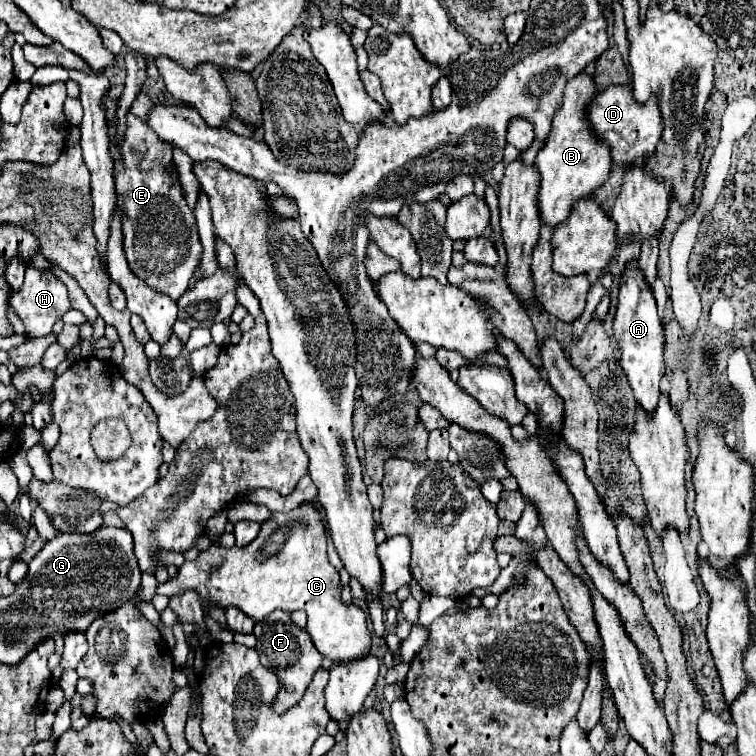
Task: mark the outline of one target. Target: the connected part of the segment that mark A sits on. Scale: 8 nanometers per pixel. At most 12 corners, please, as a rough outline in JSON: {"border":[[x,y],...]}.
{"border":[[631,261],[613,333],[637,405],[653,415],[665,375],[655,297]]}

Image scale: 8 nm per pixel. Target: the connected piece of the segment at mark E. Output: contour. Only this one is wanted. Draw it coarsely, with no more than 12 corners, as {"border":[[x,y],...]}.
{"border":[[103,97],[129,269],[173,301],[203,253],[165,145]]}

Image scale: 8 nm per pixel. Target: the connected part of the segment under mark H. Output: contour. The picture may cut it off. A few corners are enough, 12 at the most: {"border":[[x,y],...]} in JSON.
{"border":[[28,266],[11,307],[25,331],[47,337],[69,311],[67,287]]}

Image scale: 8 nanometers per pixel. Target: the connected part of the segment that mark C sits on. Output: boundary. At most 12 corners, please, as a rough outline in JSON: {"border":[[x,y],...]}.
{"border":[[309,503],[157,585],[253,621],[303,609],[335,663],[371,653]]}

